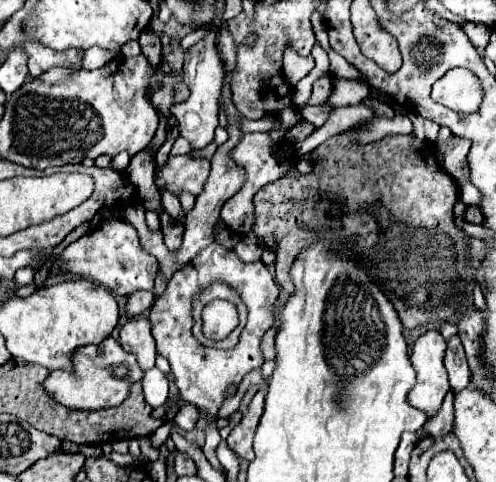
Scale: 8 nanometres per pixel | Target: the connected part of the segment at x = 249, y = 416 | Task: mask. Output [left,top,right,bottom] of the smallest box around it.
[228,390,266,460]

